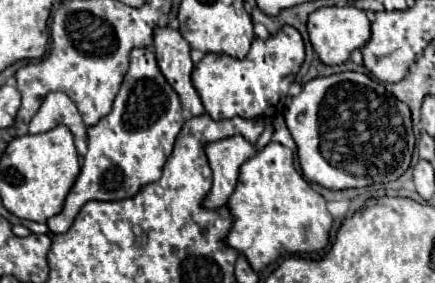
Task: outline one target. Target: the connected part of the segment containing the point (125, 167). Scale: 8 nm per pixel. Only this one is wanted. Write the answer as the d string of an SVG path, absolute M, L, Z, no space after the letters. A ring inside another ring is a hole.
M134 49L130 53L130 69L124 75L124 81L114 99L112 111L106 117L102 117L94 127L88 129L88 153L82 161L82 171L66 197L66 205L64 205L62 213L46 221L50 233L66 233L66 229L70 229L70 225L74 223L74 217L78 215L78 211L88 201L130 199L148 183L158 181L162 175L162 167L172 153L174 141L176 141L182 125L184 125L184 117L182 117L180 99L174 93L174 89L168 85L164 75L160 73L160 69L156 65L156 55L150 49Z

